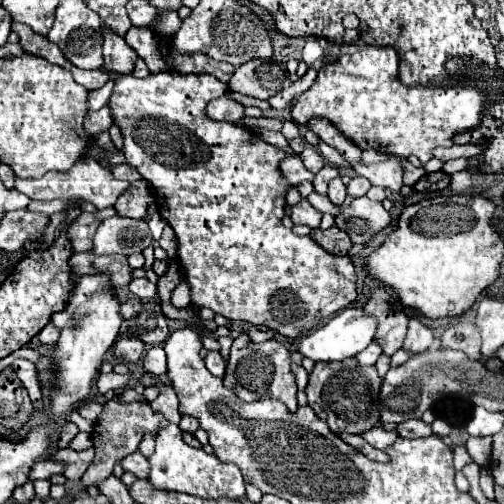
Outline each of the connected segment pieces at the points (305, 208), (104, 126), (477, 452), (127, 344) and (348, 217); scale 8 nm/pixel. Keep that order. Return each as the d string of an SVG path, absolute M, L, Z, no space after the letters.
M302 199L298 205L292 207L292 221L296 225L308 225L312 229L316 229L320 225L320 219L322 219L322 213L318 213L306 199Z
M108 105L102 107L102 109L98 109L98 111L90 111L86 115L84 125L86 125L86 133L90 133L92 137L98 135L98 133L102 133L102 131L108 131L110 125L112 125L112 115L110 115Z
M470 437L466 441L466 447L468 447L468 453L472 455L472 459L478 463L478 465L488 465L490 461L490 449L492 449L492 437Z
M118 335L116 343L114 343L114 357L118 359L126 359L126 363L134 365L142 359L146 345L142 345L142 341L138 341L136 337L126 337L126 335Z
M356 197L352 203L336 217L336 227L346 231L352 243L366 245L370 243L382 229L390 225L392 217L378 201L370 201L368 197Z

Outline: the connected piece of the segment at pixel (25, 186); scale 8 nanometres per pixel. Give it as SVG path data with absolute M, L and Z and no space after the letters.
M82 157L82 161L76 161L74 169L70 169L70 173L50 171L40 179L16 179L16 183L14 183L14 187L20 193L28 195L30 199L38 199L38 201L54 201L54 199L90 201L98 209L112 207L116 203L116 199L128 189L128 185L130 185L128 181L118 181L110 169L100 165L96 159L88 159L88 157Z

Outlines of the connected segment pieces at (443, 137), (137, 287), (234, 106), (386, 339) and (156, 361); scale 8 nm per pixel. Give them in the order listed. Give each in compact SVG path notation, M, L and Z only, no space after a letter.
M368 45L368 47L364 47L362 51L356 51L356 53L352 53L352 55L342 55L338 61L332 61L332 63L326 63L324 67L320 67L314 85L312 85L308 91L304 91L304 93L298 97L296 105L292 107L292 117L294 117L294 121L296 121L298 125L306 125L308 119L314 117L314 115L326 117L326 119L330 119L330 121L338 127L340 133L344 133L344 135L346 135L350 141L354 141L360 149L376 149L376 151L380 151L380 153L388 153L388 155L396 155L396 157L410 157L410 155L416 155L422 163L428 163L428 161L434 157L432 151L434 151L436 147L450 147L450 145L454 145L454 143L452 143L452 137L454 137L456 133L464 133L464 131L476 129L476 127L482 123L482 113L484 113L484 109L486 109L486 97L482 95L482 91L480 91L476 85L456 83L456 85L442 85L442 87L438 87L438 85L414 85L414 87L404 87L402 81L400 81L400 77L398 77L398 53L396 53L392 47L370 47L370 45Z
M134 279L128 287L138 299L144 299L144 301L148 301L148 299L152 299L156 295L156 285L150 283L148 279Z
M222 95L208 103L208 117L214 121L238 123L240 119L244 119L244 105L230 99L228 95Z
M378 285L364 305L364 311L378 319L374 341L382 347L384 355L394 355L402 347L408 329L408 315L404 313L404 307L398 301L396 293L384 285Z
M152 347L144 355L144 369L154 375L166 373L166 353L162 347Z

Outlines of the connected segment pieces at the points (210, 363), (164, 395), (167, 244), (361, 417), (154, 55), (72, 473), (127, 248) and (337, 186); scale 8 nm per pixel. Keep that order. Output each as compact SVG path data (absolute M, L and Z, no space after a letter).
M210 351L206 355L206 367L212 375L216 377L224 377L224 371L226 371L226 361L222 359L222 355L218 351Z
M155 383L156 387L160 389L161 394L156 401L154 401L154 409L162 415L168 417L170 423L179 425L181 421L181 415L178 413L179 401L174 388L170 385L164 385L162 383Z
M166 225L166 227L164 227L164 233L162 233L162 237L160 237L158 245L166 251L166 255L168 255L168 259L170 259L170 261L176 261L176 249L178 249L178 243L176 243L174 229L172 229L170 225Z
M348 357L346 361L318 361L310 373L306 395L308 405L324 423L328 423L328 427L334 433L348 431L362 435L380 423L380 409L378 409L380 387L382 377L378 375L374 365L362 367L354 357Z
M132 25L130 31L126 31L124 41L146 61L150 67L150 73L160 73L160 71L170 71L166 61L162 59L158 47L154 45L154 35L150 27L136 27Z
M58 449L54 455L50 455L50 459L64 463L64 477L70 481L80 481L80 477L86 473L88 465L94 459L94 449L86 449L86 451L72 451L72 449Z
M114 215L100 223L94 235L92 253L96 255L110 255L110 253L132 255L132 253L144 251L152 243L154 239L152 239L152 233L146 221L136 221L130 217Z
M336 177L336 179L330 181L330 185L328 185L328 197L330 197L330 201L334 205L342 205L344 203L344 199L346 199L346 187L344 187L344 183L342 183L340 177Z

